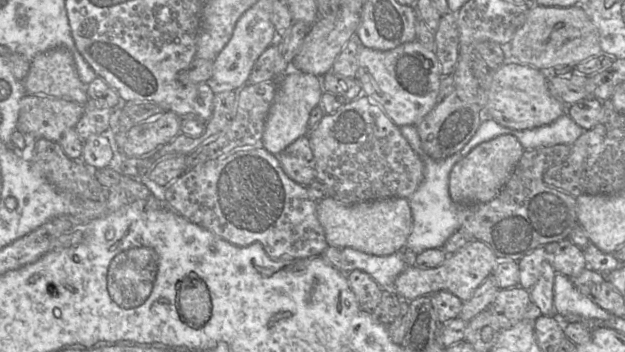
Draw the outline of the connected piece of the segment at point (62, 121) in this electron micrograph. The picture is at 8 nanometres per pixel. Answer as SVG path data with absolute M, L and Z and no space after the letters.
M26 92L20 100L16 130L58 143L68 129L76 127L83 112L84 106L76 102Z

